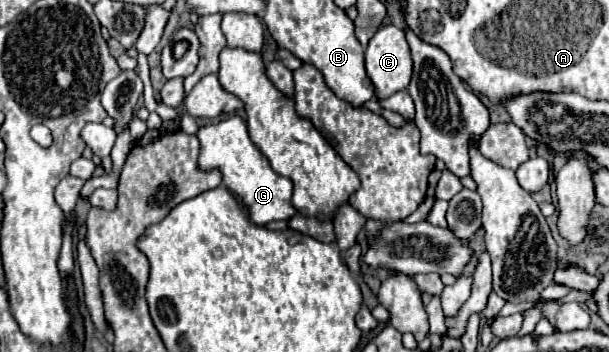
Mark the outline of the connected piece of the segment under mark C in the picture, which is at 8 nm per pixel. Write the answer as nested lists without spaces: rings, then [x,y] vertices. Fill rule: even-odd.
[[[393,24],[381,26],[375,32],[375,36],[369,40],[369,46],[365,50],[365,66],[367,66],[367,76],[375,84],[377,98],[389,98],[395,92],[405,90],[409,86],[413,72],[413,62],[411,62],[409,44],[405,40],[405,32]]]

